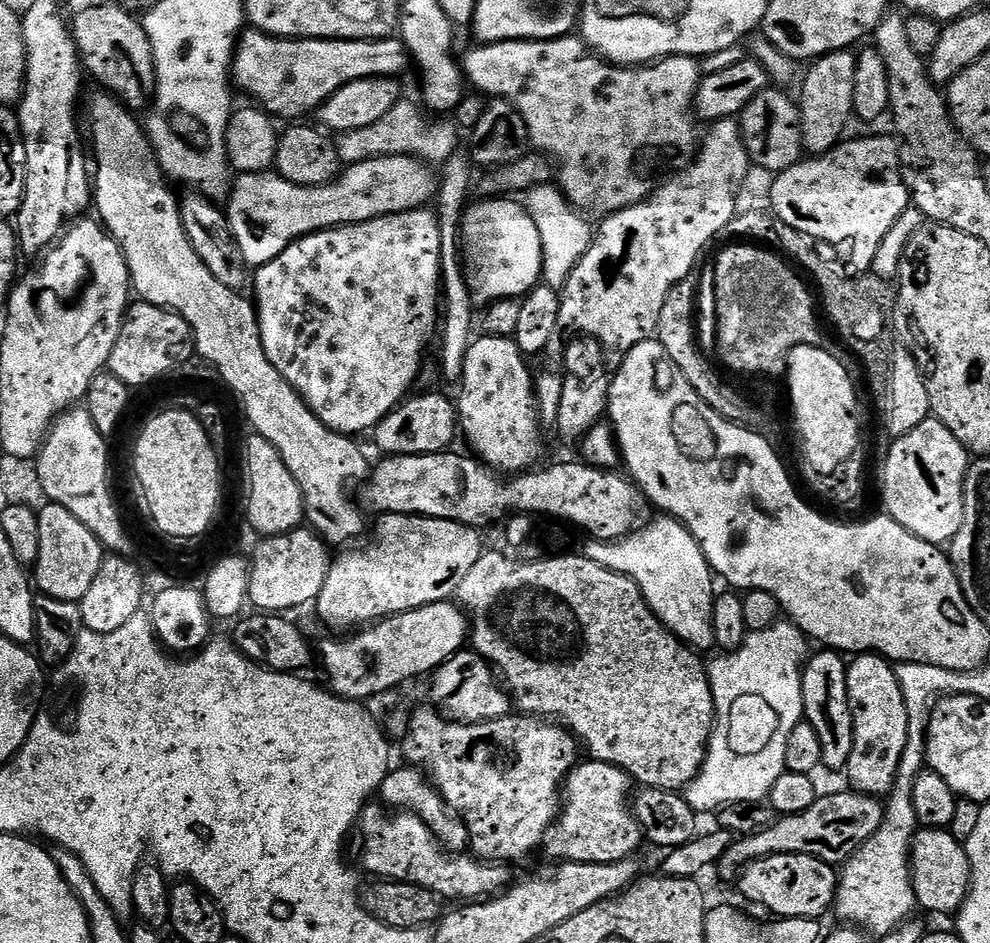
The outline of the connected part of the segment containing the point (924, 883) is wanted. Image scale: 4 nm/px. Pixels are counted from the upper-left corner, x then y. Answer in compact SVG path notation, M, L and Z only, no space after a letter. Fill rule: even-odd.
M921 827L912 839L910 857L912 889L917 905L928 912L959 913L968 896L968 885L972 883L972 871L968 861L967 847L952 837L951 831L942 828Z

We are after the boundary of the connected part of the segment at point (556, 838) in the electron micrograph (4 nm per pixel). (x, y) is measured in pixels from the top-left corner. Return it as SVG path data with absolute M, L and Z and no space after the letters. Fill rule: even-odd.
M591 758L577 763L568 773L562 785L562 807L556 821L548 827L542 841L543 851L553 856L553 861L569 864L609 864L627 860L639 844L642 844L640 827L632 816L630 797L634 792L634 781L620 768Z

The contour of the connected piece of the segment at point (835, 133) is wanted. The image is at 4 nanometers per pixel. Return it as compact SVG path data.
M853 51L832 52L815 61L804 80L800 105L800 125L805 151L809 155L824 155L843 141L854 110L854 83L857 69Z

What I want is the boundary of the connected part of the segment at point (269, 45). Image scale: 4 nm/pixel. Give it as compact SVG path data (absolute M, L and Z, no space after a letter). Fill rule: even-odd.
M244 30L244 31L241 31L240 38L236 42L236 51L232 58L232 70L231 70L230 76L231 76L231 79L234 81L235 87L239 89L239 91L241 88L241 90L244 91L246 95L253 96L253 98L256 99L253 101L255 101L257 105L262 106L265 112L271 114L273 117L276 117L276 118L281 118L280 116L285 116L285 118L288 119L288 122L292 122L292 121L295 121L297 118L304 118L304 115L306 115L307 112L315 113L317 109L319 109L320 105L325 104L325 102L327 102L333 96L335 92L337 92L338 90L342 90L342 86L346 86L347 84L352 84L356 80L375 80L377 78L400 78L400 75L402 75L403 72L407 70L408 64L410 68L410 57L408 55L408 47L404 45L403 40L399 38L391 38L391 39L386 39L386 40L280 39L277 36L269 36L268 34L264 32L259 32L257 30Z

